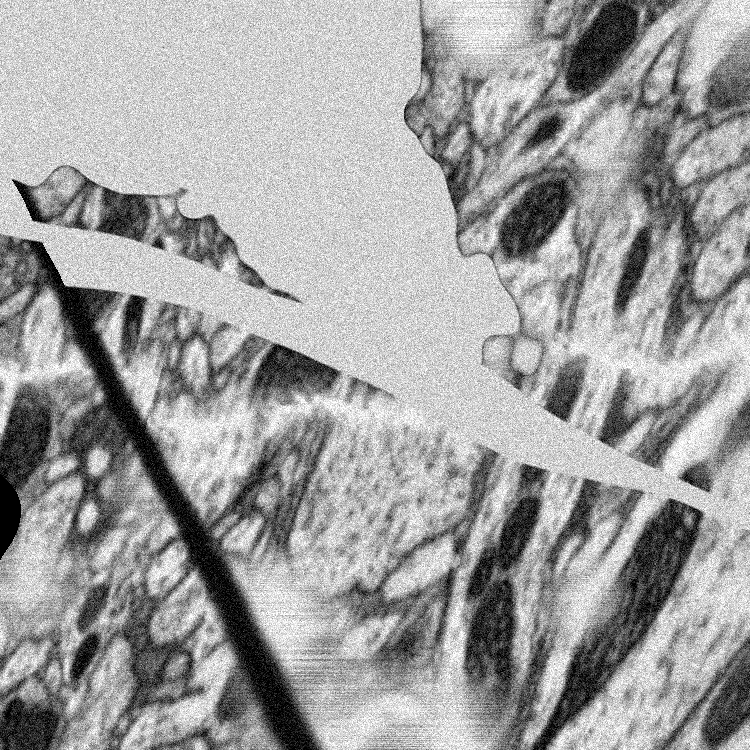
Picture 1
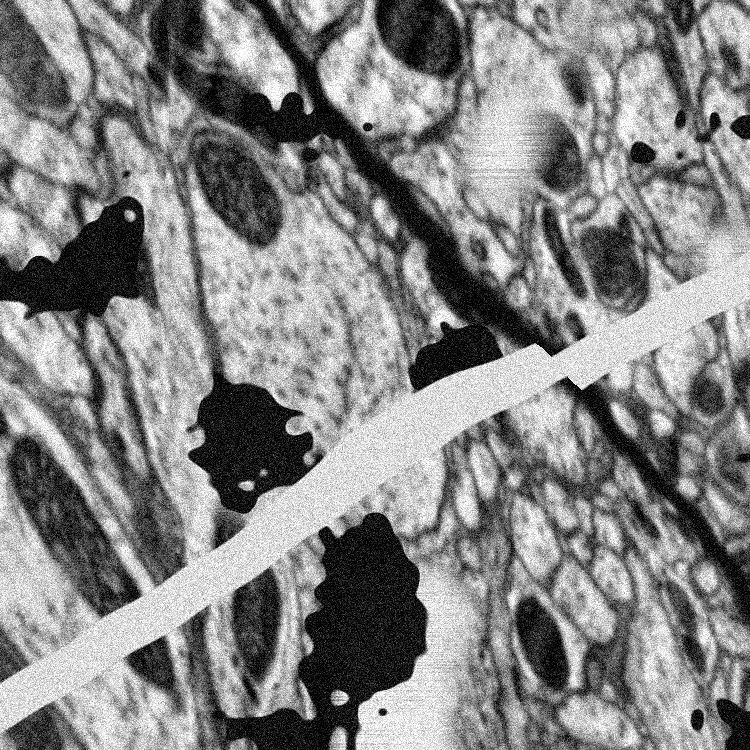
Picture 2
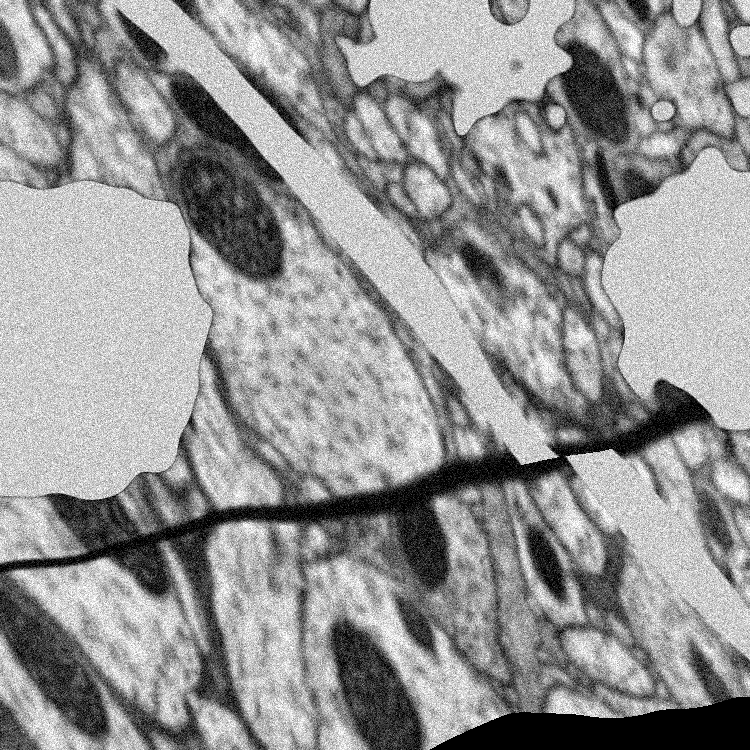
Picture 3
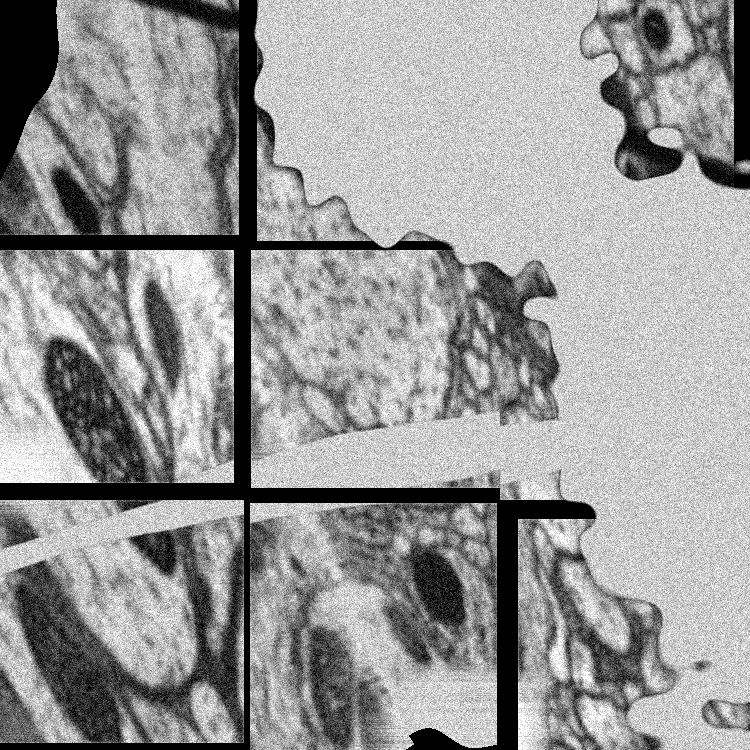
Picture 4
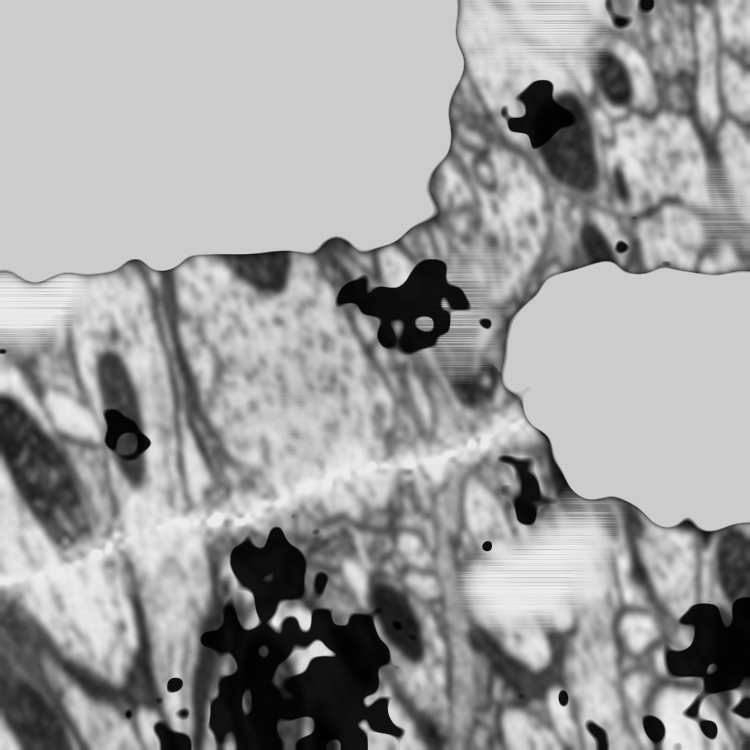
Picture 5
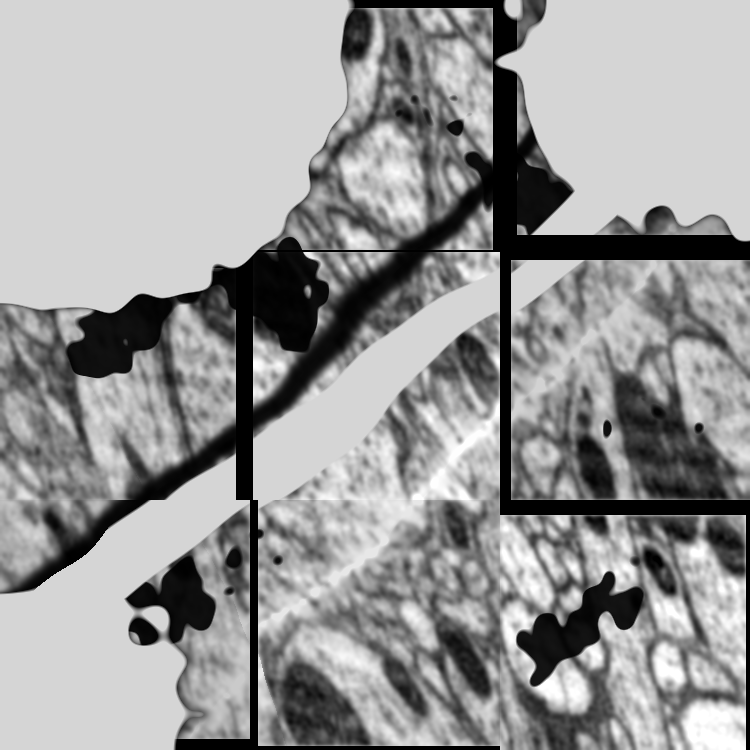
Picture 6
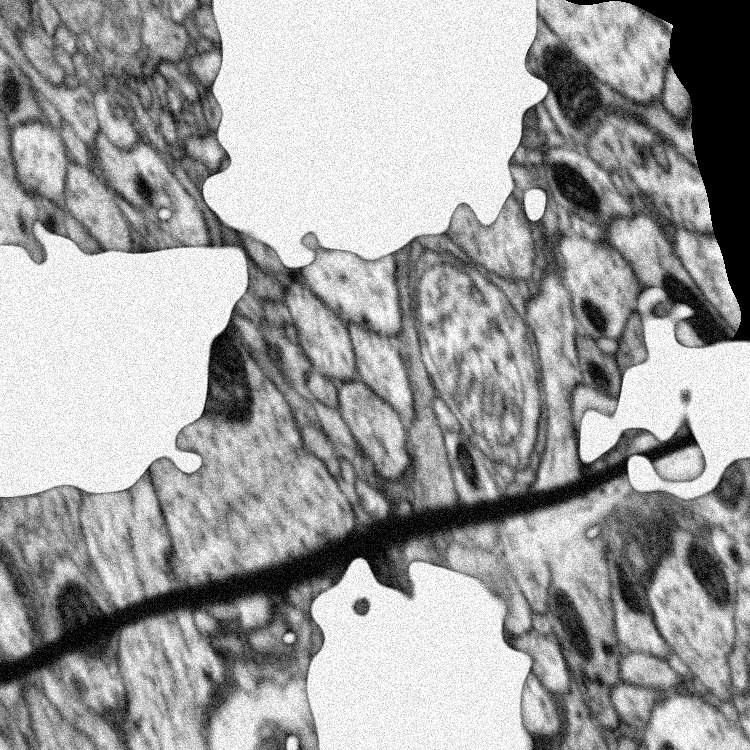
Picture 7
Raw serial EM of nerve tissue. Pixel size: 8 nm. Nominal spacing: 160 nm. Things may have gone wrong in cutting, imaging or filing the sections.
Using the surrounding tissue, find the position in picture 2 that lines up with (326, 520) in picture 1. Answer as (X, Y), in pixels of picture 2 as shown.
(380, 400)

